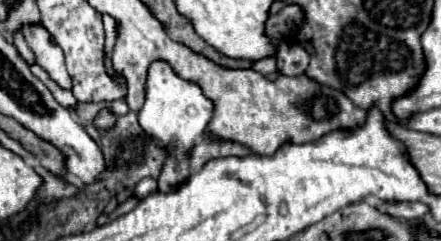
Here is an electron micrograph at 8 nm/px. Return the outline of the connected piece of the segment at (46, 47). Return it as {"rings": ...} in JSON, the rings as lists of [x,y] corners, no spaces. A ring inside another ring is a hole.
{"rings":[[[26,24],[22,26],[22,34],[26,44],[36,56],[36,62],[48,72],[48,76],[64,90],[72,90],[72,78],[64,66],[64,52],[58,44],[52,42],[50,32],[40,24]]]}

